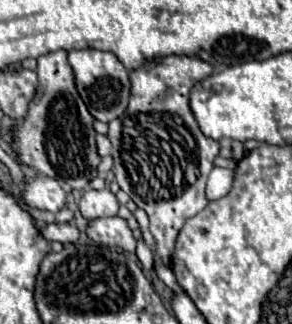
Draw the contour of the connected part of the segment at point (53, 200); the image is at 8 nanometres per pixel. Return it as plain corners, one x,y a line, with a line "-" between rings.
25,176
27,186
25,186
25,202
29,206
35,206
39,210
49,210
49,212
59,212
61,208
67,206
67,192
61,188
61,184
53,178
47,176

